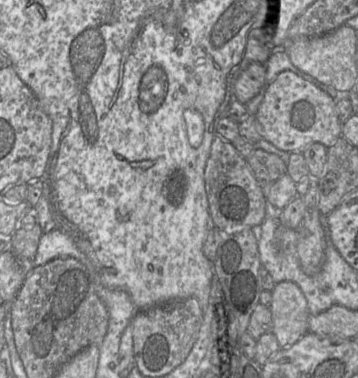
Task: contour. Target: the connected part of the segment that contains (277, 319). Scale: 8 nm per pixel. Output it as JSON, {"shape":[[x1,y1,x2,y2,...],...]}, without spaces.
{"shape":[[290,281,276,283,271,294,272,333,281,347,290,347,309,332,307,299,299,286]]}

